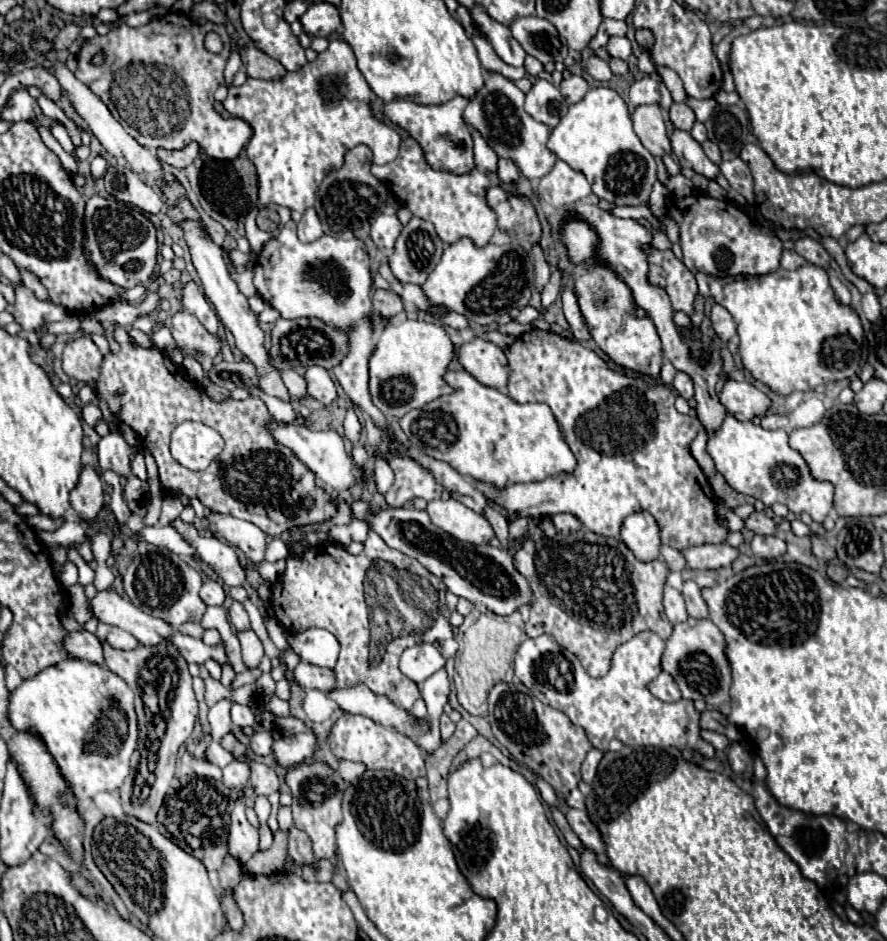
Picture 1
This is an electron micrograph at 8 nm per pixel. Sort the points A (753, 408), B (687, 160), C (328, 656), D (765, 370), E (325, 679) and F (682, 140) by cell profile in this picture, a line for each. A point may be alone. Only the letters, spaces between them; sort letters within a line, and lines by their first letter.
A
B F
C
D
E

